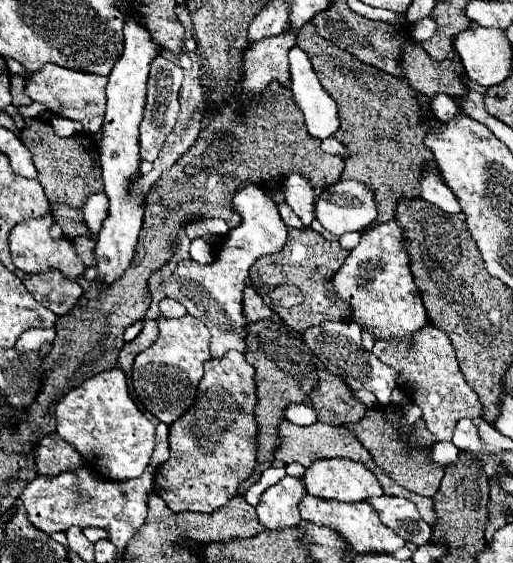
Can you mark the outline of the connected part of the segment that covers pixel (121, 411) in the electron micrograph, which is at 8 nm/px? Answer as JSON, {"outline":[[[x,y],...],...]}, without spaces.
{"outline":[[[111,369],[103,371],[91,379],[87,379],[81,387],[73,389],[67,393],[67,397],[61,399],[57,405],[57,435],[65,441],[69,441],[83,457],[85,465],[111,481],[129,481],[135,479],[135,475],[141,475],[155,451],[155,425],[139,411],[139,407],[133,403],[129,389],[127,389],[127,379],[121,369]]]}

